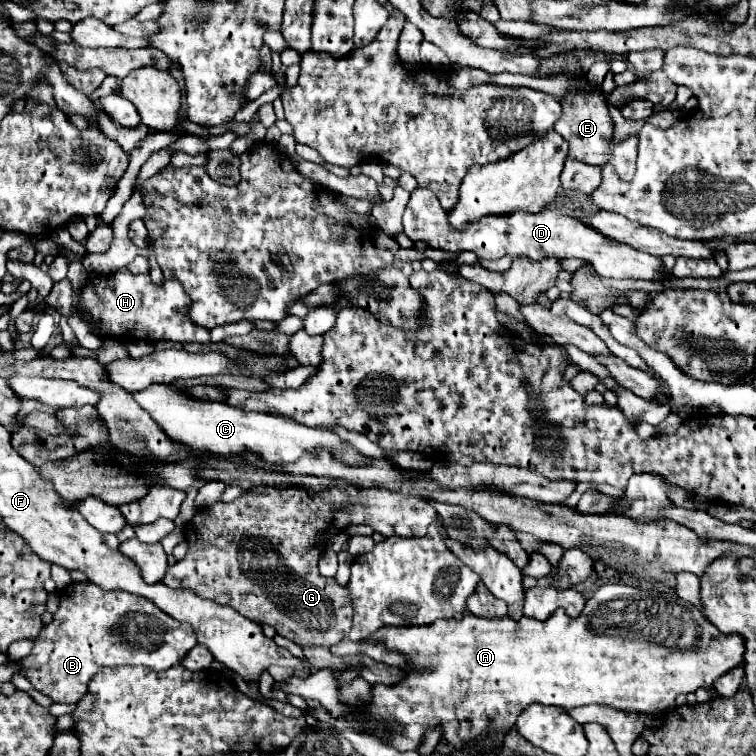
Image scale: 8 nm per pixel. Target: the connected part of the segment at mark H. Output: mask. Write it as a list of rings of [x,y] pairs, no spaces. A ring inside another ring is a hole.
[[[119,269],[111,275],[91,275],[89,283],[81,287],[81,291],[71,293],[71,281],[63,279],[53,285],[51,293],[45,299],[47,307],[53,307],[61,317],[69,319],[71,313],[77,313],[81,319],[85,319],[89,325],[93,325],[101,335],[113,337],[115,333],[121,339],[137,341],[157,341],[157,339],[169,339],[169,341],[181,341],[181,343],[211,343],[209,329],[197,327],[189,317],[191,299],[171,285],[169,281],[163,281],[161,285],[153,283],[149,275],[133,275],[129,269]]]

